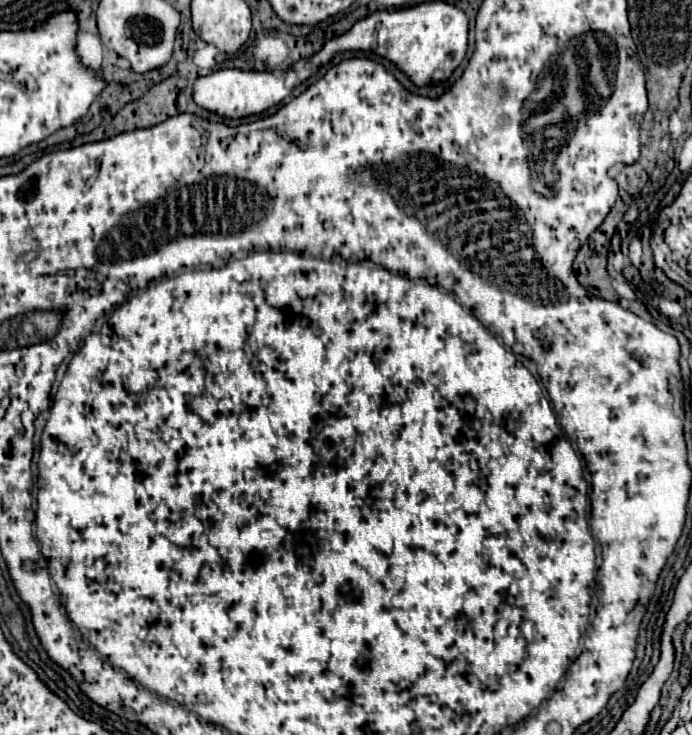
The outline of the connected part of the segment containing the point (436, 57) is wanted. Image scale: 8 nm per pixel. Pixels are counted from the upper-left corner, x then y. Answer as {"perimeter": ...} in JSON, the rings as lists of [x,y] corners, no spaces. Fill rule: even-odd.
{"perimeter":[[[423,1],[413,7],[377,11],[361,21],[357,21],[347,33],[329,39],[315,55],[311,63],[321,67],[335,53],[341,51],[375,51],[377,55],[393,61],[409,79],[417,85],[436,84],[445,81],[455,67],[465,59],[467,53],[467,15],[453,3],[447,1]],[[377,21],[381,23],[377,31]],[[433,80],[433,82],[431,82]]]}

